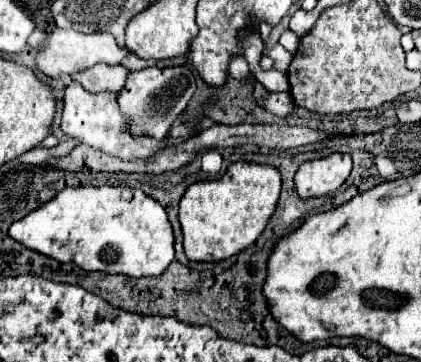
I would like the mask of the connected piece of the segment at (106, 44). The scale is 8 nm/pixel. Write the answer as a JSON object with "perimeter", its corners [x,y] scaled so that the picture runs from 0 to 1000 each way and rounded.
{"perimeter":[[[131,75],[121,91],[112,91],[112,102],[102,108],[97,130],[83,146],[83,180],[93,185],[93,196],[102,196],[112,213],[150,213],[150,207],[173,207],[183,196],[197,196],[235,169],[264,174],[264,180],[283,180],[292,157],[311,152],[306,135],[283,135],[268,97],[259,91],[183,91],[173,80],[140,80]]]}

